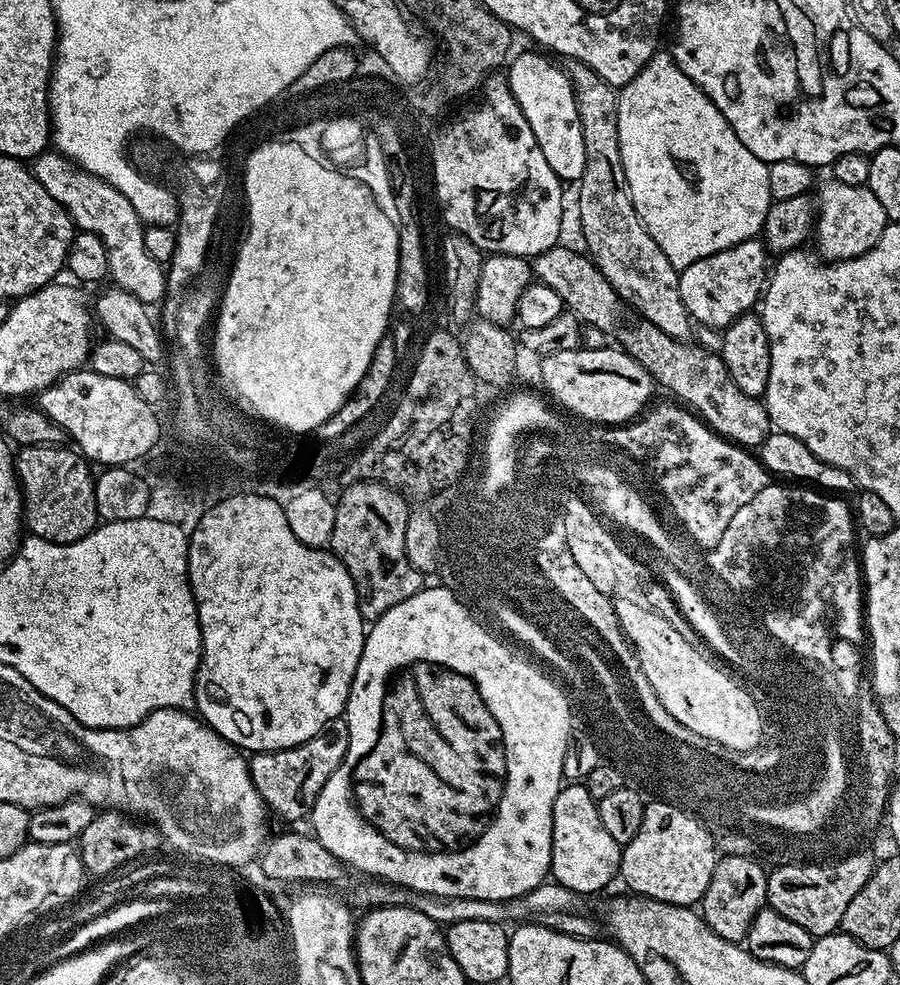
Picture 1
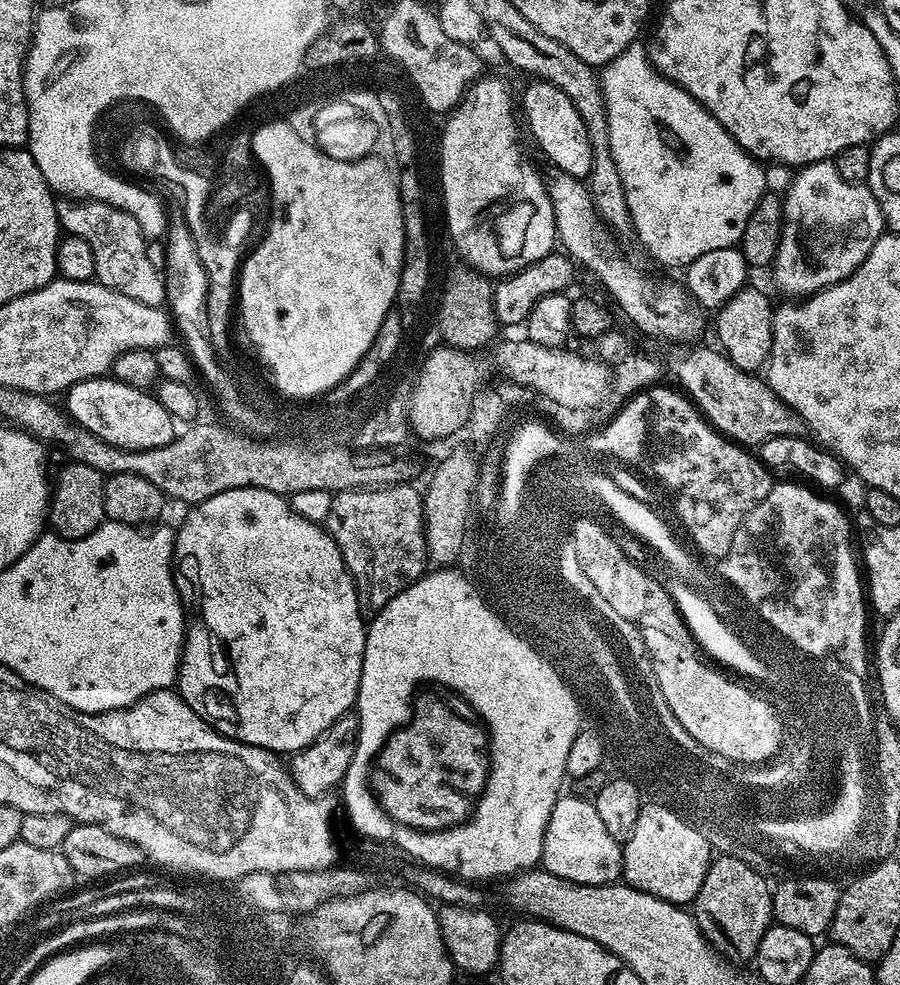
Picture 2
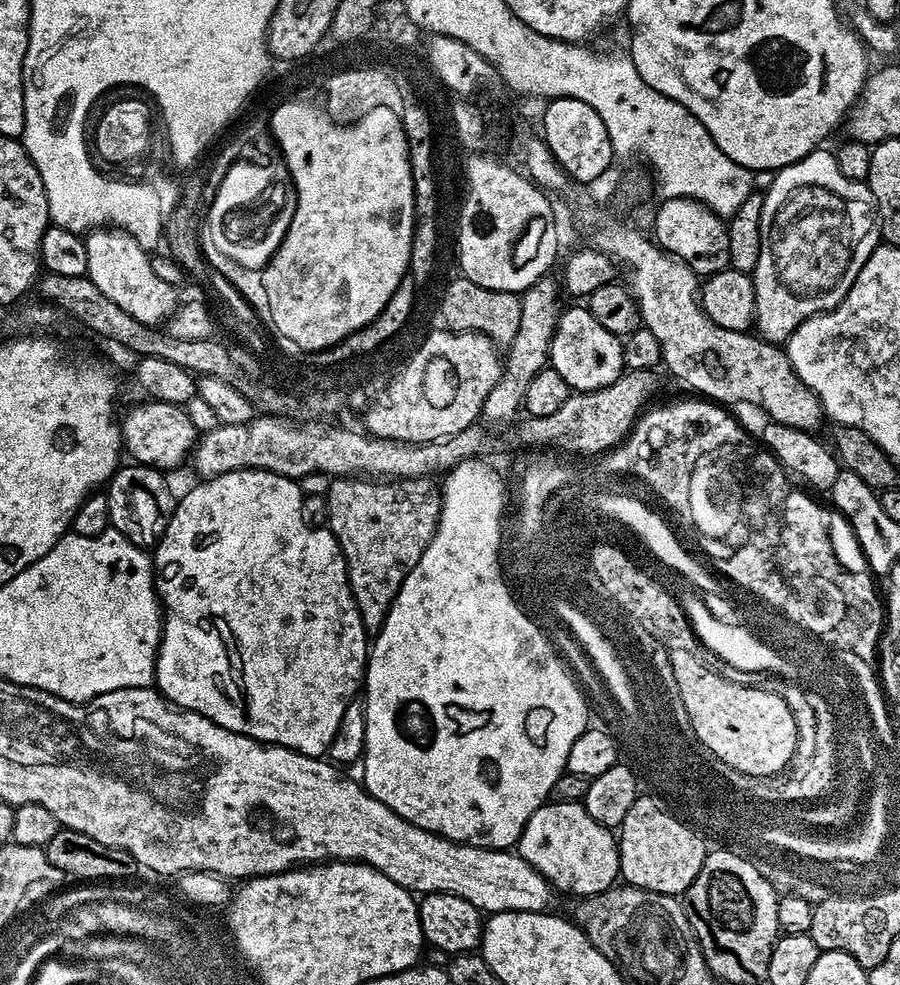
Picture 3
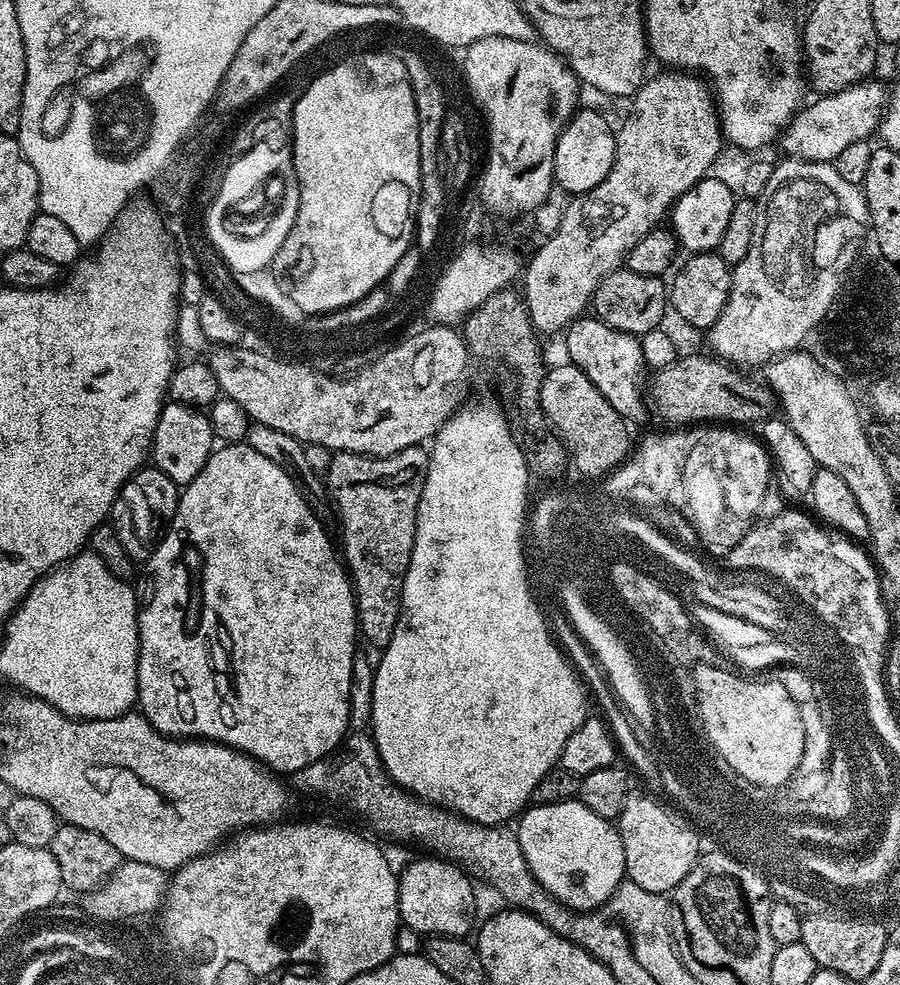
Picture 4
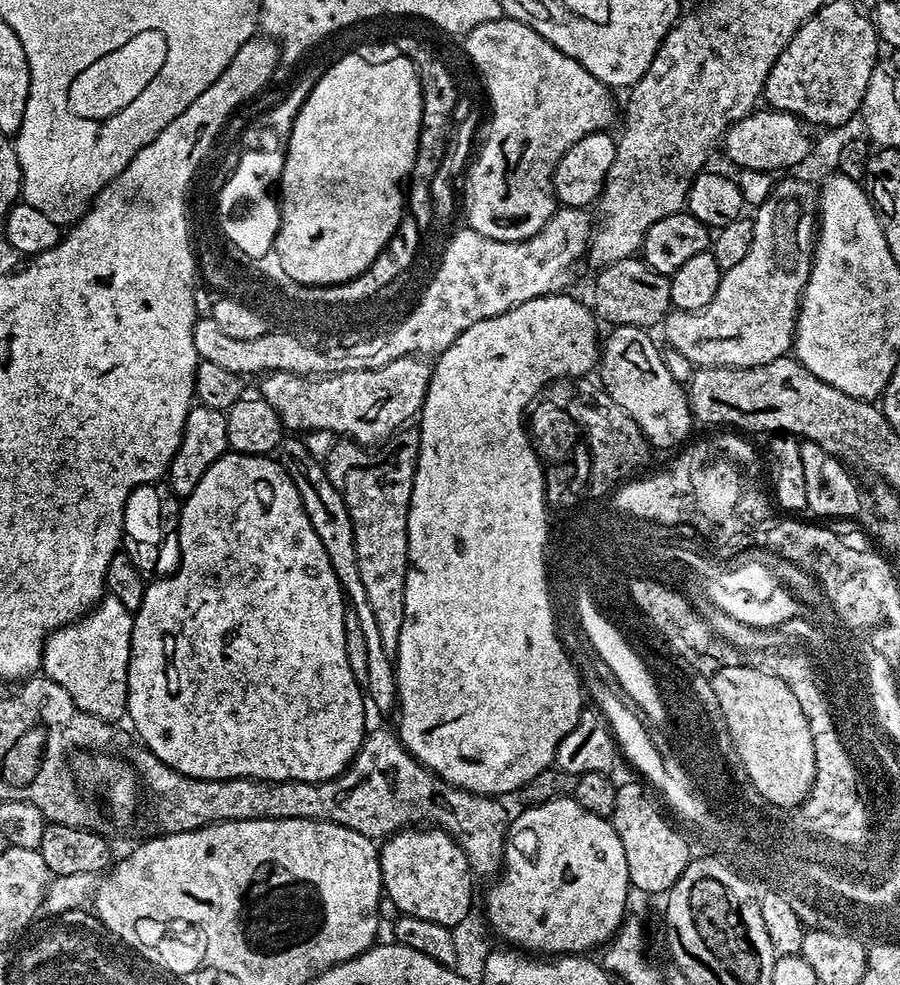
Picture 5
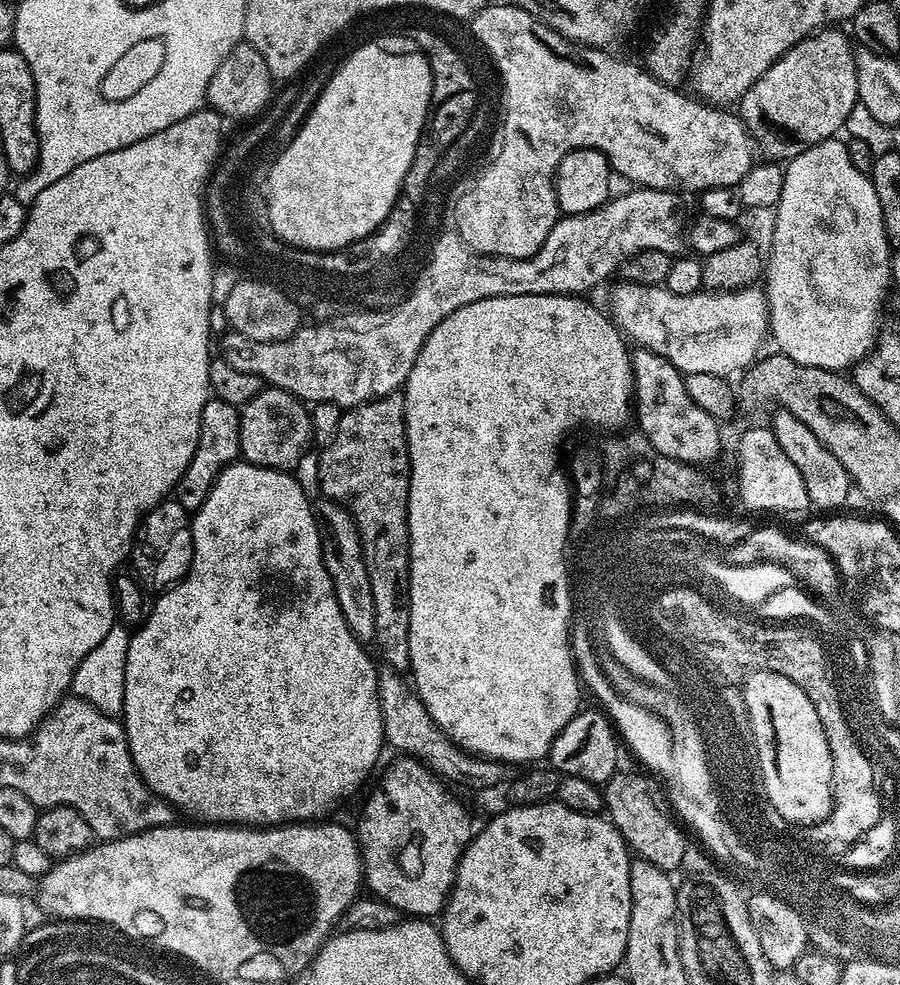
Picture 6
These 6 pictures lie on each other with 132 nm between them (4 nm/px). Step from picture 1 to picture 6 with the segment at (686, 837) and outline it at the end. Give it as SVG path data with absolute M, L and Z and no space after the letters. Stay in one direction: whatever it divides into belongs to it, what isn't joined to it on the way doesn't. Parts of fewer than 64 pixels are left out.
M618 770L608 779L607 784L603 785L604 808L606 809L607 819L612 821L612 825L622 834L624 843L639 859L650 862L663 872L675 873L675 868L684 860L684 836L680 833L680 828L656 805L656 800L652 797L652 792L648 789L648 784L636 772L624 772Z

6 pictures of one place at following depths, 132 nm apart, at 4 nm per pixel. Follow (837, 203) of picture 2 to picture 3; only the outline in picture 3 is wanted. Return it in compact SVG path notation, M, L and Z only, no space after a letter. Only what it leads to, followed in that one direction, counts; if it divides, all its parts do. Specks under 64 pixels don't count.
M817 150L806 154L798 162L779 169L771 186L763 193L762 250L758 266L750 273L754 286L754 328L769 342L784 342L803 320L819 312L828 312L850 290L858 270L866 266L866 258L881 243L880 225L872 191L863 180L851 180L838 170L838 162L831 151Z

